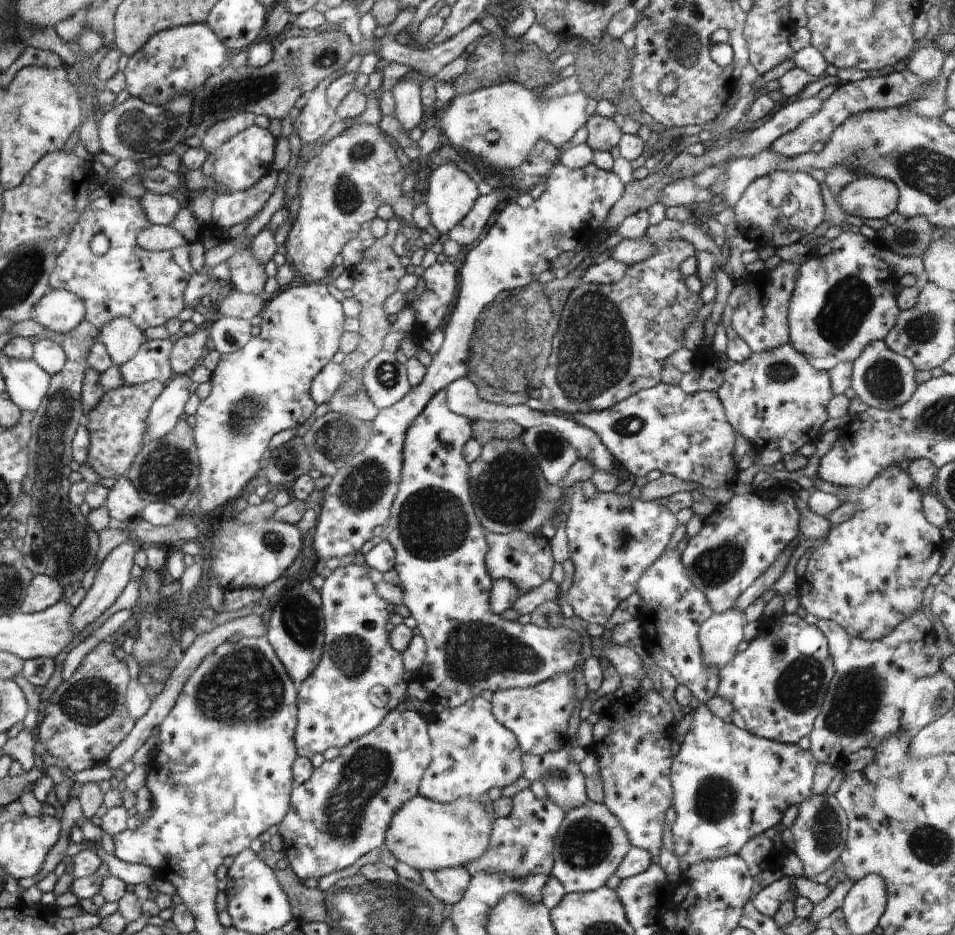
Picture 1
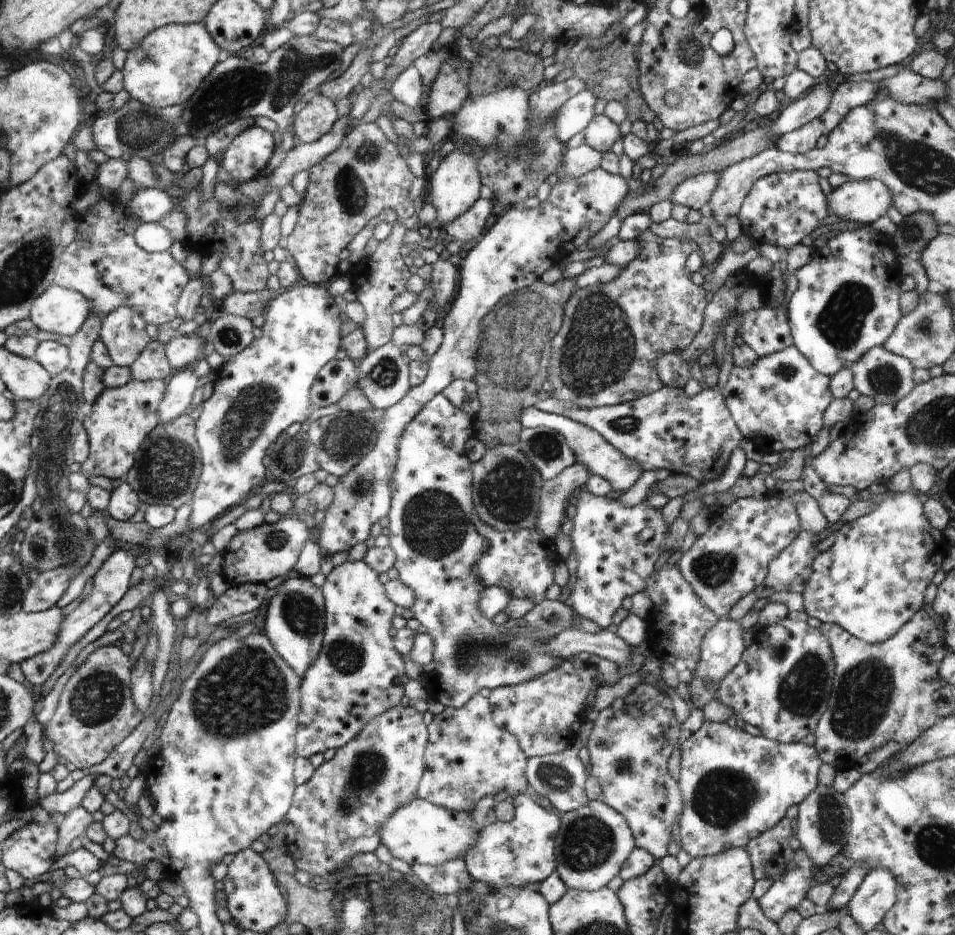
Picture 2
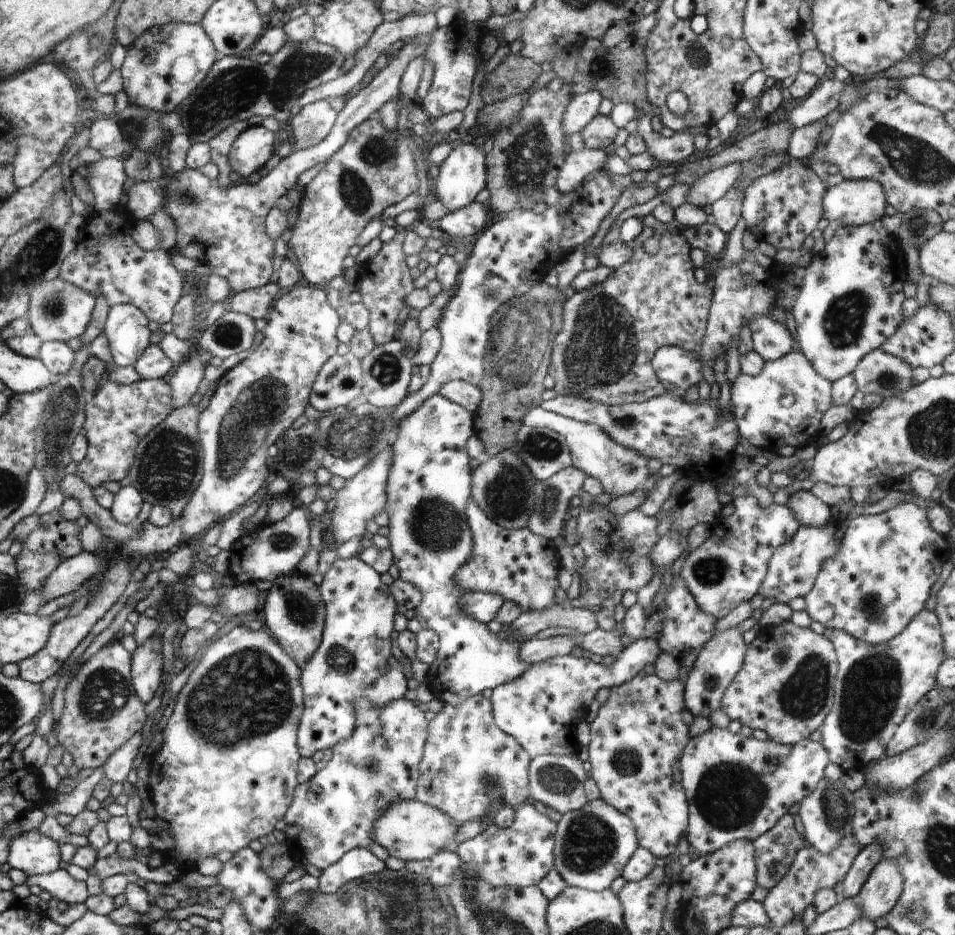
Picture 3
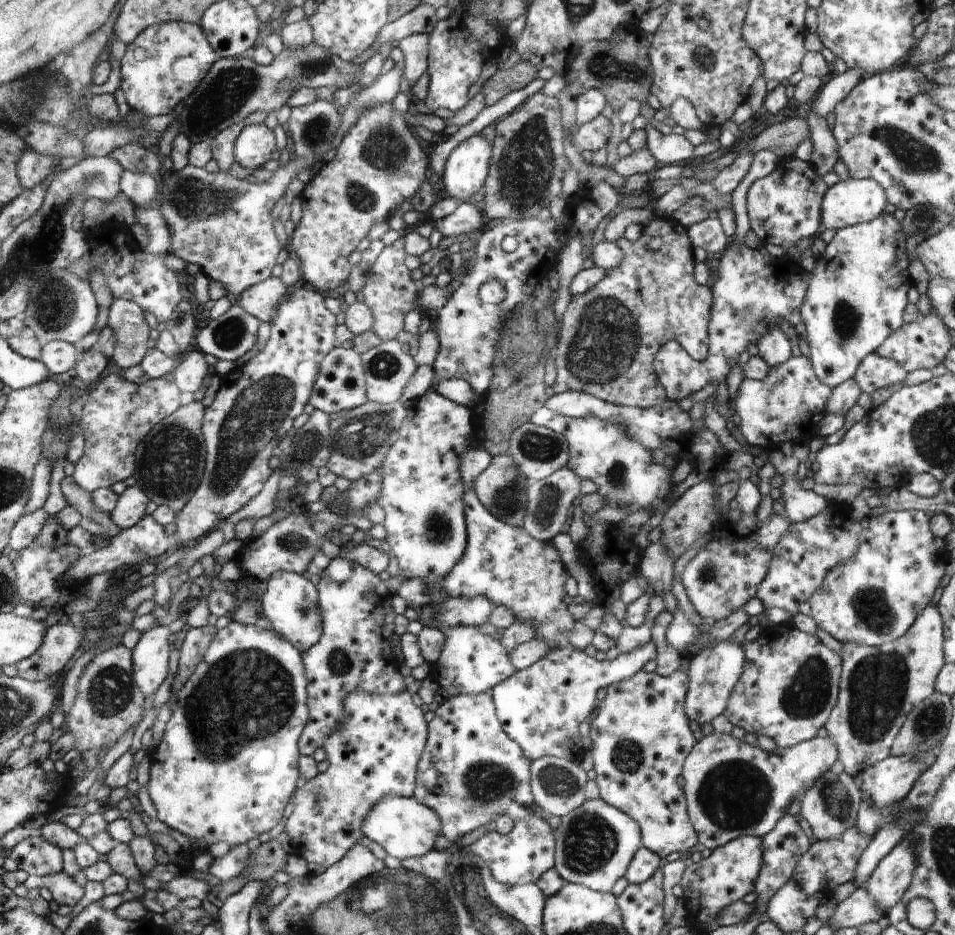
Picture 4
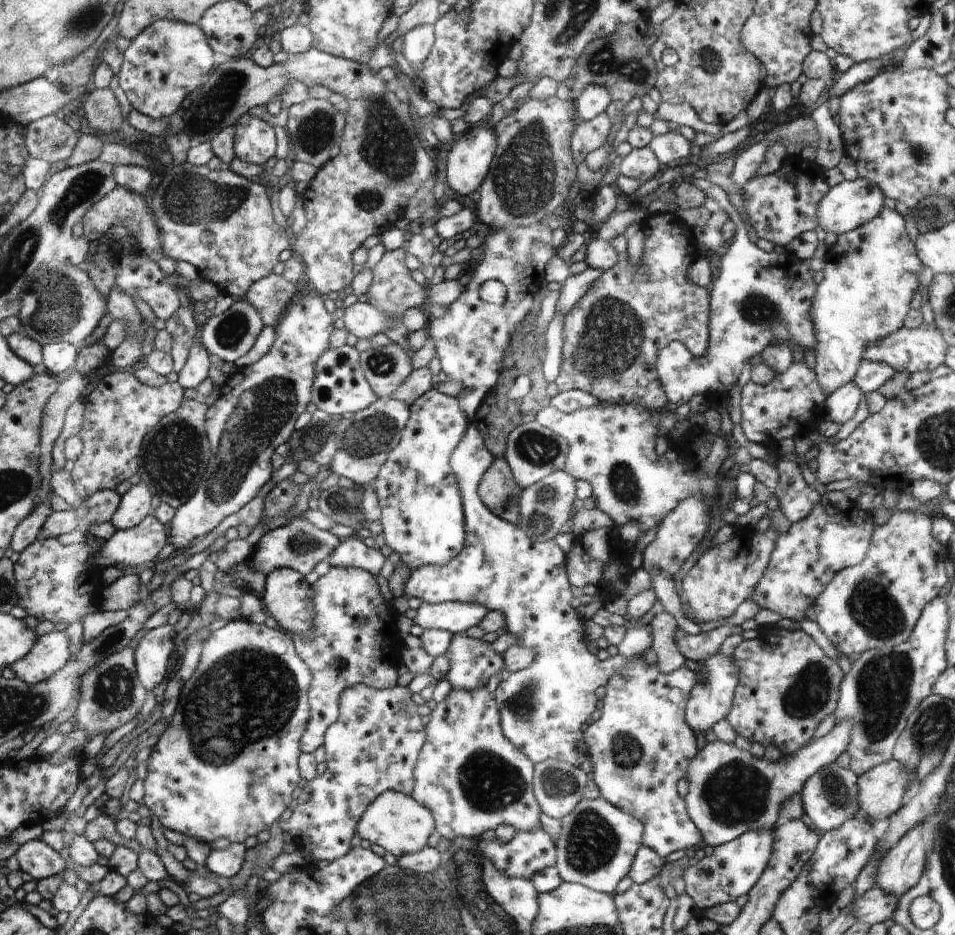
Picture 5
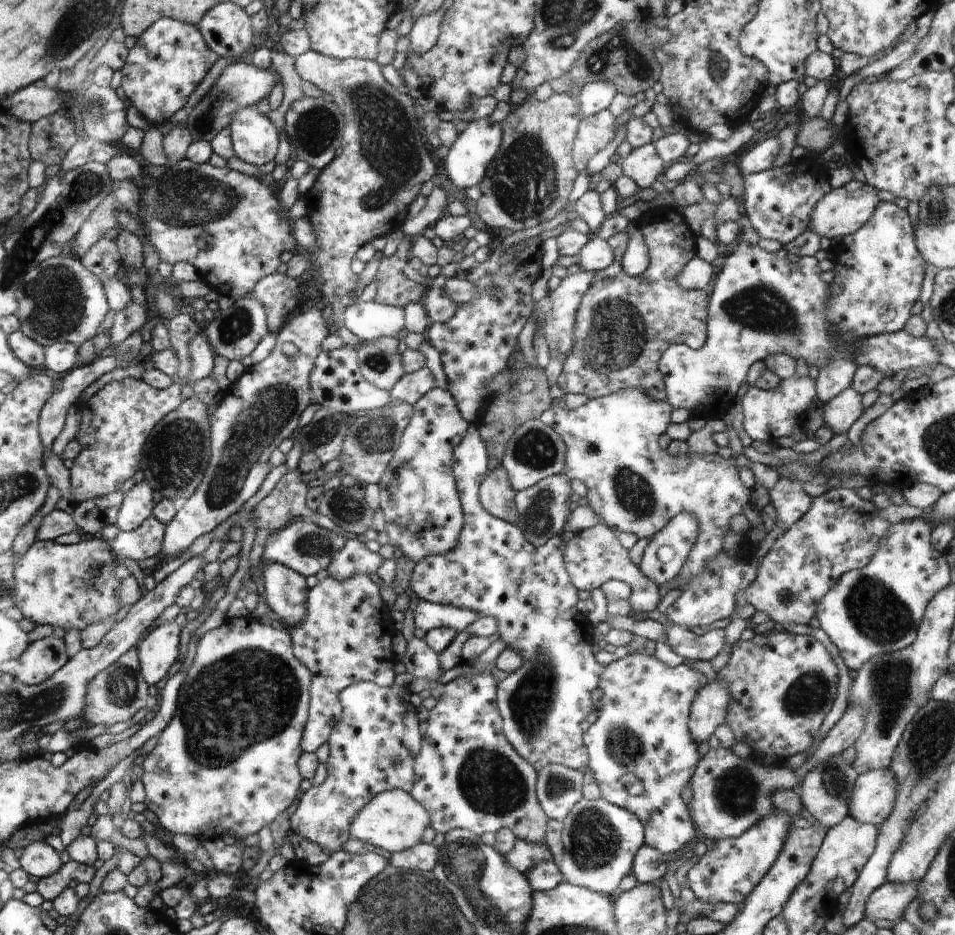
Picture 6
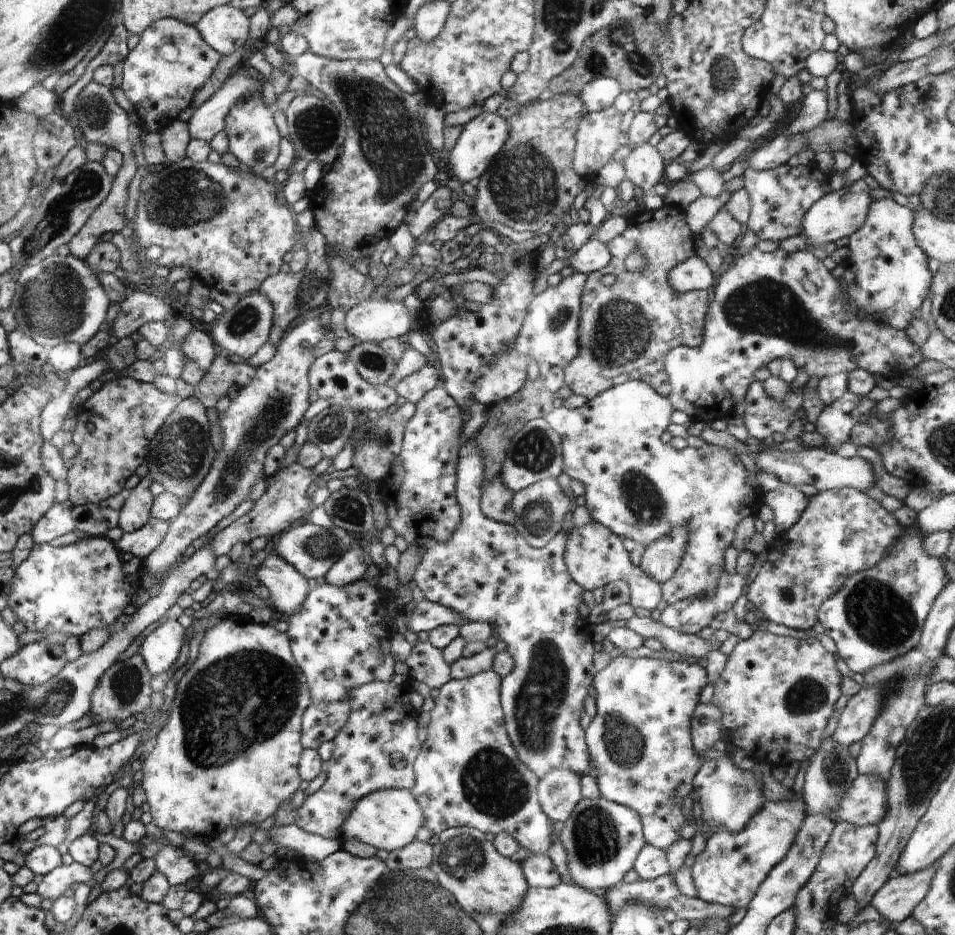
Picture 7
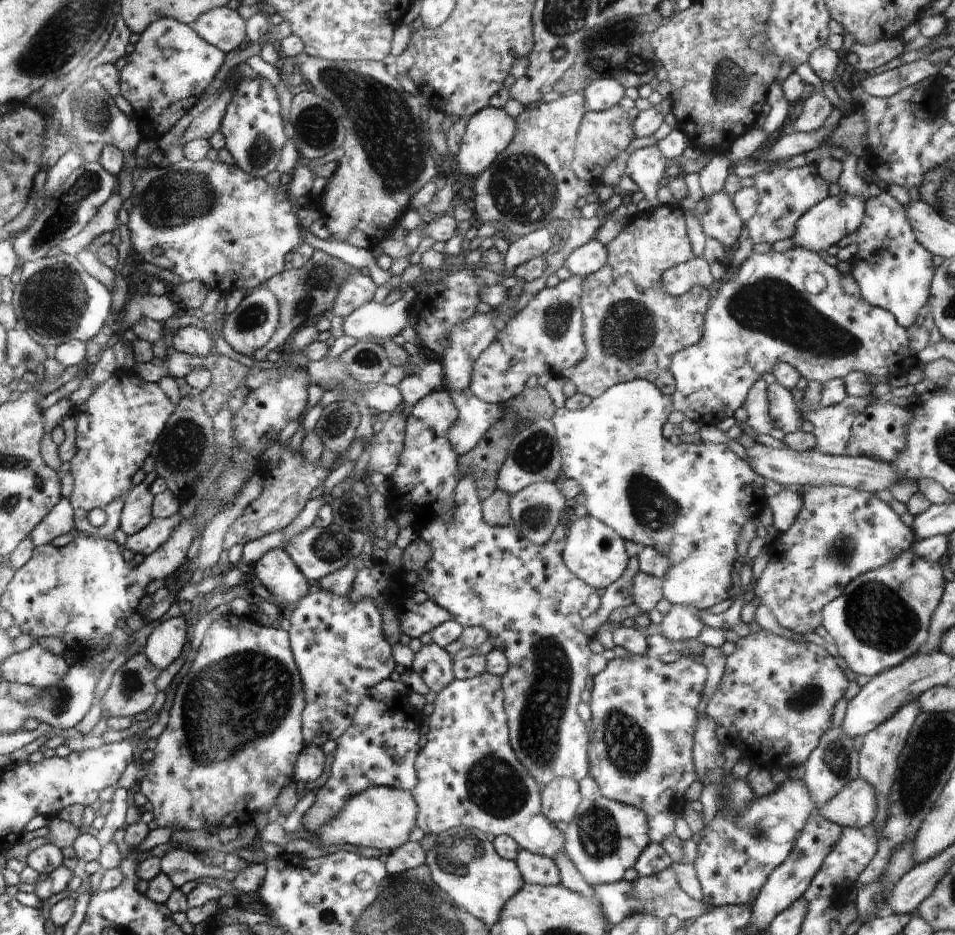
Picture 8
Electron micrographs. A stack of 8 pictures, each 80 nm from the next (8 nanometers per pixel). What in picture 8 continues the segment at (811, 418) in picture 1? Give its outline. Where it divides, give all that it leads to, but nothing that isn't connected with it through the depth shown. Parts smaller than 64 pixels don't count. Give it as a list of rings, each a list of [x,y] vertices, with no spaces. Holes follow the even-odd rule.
[[[759,379],[754,382],[747,395],[746,403],[743,405],[748,411],[748,420],[746,424],[755,433],[770,434],[770,431],[776,426],[770,418],[769,403],[767,400],[767,384]]]

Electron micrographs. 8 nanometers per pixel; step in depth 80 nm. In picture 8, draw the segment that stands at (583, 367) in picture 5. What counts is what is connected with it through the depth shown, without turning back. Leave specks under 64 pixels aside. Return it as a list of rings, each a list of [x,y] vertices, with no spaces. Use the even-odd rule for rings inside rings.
[[[661,204],[656,208],[651,208],[641,213],[633,212],[630,221],[625,225],[624,230],[606,245],[605,248],[607,249],[608,254],[606,265],[582,280],[581,312],[583,316],[583,338],[584,346],[586,346],[586,355],[576,364],[576,366],[570,368],[570,371],[566,375],[566,380],[570,380],[570,382],[576,386],[576,392],[578,394],[584,394],[584,396],[587,396],[590,399],[597,398],[602,392],[606,392],[608,388],[611,388],[616,384],[635,379],[649,381],[654,384],[662,394],[671,397],[675,390],[675,383],[672,374],[669,372],[669,358],[672,358],[674,354],[677,354],[678,350],[686,349],[694,344],[698,344],[698,342],[702,340],[704,333],[704,316],[706,315],[709,303],[709,291],[708,288],[704,288],[704,286],[694,286],[694,288],[690,288],[683,296],[672,296],[672,294],[668,294],[668,292],[664,290],[664,284],[662,284],[662,276],[666,270],[686,263],[689,259],[694,258],[692,244],[687,234],[684,210],[682,210],[678,204]]]

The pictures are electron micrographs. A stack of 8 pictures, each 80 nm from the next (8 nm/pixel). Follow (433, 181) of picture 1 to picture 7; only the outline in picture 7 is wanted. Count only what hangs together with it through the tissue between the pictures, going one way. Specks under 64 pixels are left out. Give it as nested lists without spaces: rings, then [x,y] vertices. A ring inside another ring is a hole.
[[[482,112],[468,124],[464,125],[462,133],[458,136],[454,148],[450,150],[450,169],[452,174],[463,184],[470,183],[471,180],[482,177],[491,167],[492,160],[504,146],[508,138],[508,122],[500,114],[492,112]]]

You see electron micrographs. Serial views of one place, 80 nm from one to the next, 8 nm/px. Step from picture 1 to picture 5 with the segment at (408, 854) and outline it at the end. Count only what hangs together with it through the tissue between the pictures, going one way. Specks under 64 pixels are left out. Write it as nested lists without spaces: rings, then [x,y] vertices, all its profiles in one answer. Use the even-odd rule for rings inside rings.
[[[390,791],[378,797],[365,811],[365,815],[357,825],[357,835],[368,846],[377,844],[396,858],[406,854],[416,854],[426,848],[428,839],[436,828],[434,814],[421,806],[411,796]]]

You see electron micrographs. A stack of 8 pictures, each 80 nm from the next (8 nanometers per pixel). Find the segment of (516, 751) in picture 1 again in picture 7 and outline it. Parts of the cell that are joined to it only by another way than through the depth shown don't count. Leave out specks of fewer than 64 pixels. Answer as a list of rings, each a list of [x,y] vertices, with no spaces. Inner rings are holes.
[[[491,669],[466,679],[451,679],[438,690],[436,706],[430,712],[428,736],[413,765],[415,784],[411,794],[422,813],[422,827],[440,835],[452,827],[470,827],[481,836],[508,832],[522,848],[532,853],[546,853],[556,840],[553,822],[540,808],[537,796],[539,779],[518,758],[504,728],[504,714],[500,706],[501,679]]]

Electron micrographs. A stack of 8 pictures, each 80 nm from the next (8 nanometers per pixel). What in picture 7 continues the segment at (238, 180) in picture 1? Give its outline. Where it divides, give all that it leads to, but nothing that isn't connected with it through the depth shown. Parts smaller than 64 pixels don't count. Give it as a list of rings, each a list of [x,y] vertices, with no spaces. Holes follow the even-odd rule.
[[[254,94],[247,99],[235,104],[225,117],[224,130],[228,132],[228,151],[242,164],[246,164],[254,173],[262,173],[268,166],[274,164],[280,146],[280,132],[274,122],[272,110],[264,104],[260,94]]]

